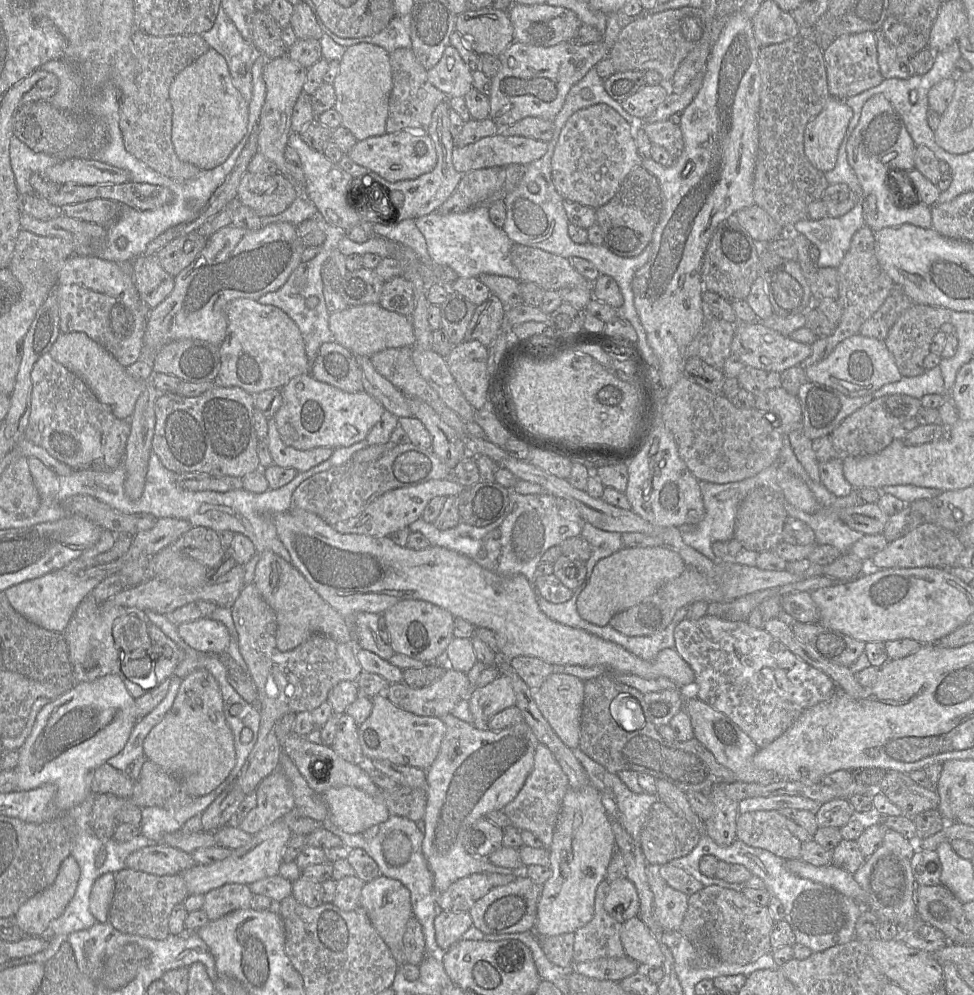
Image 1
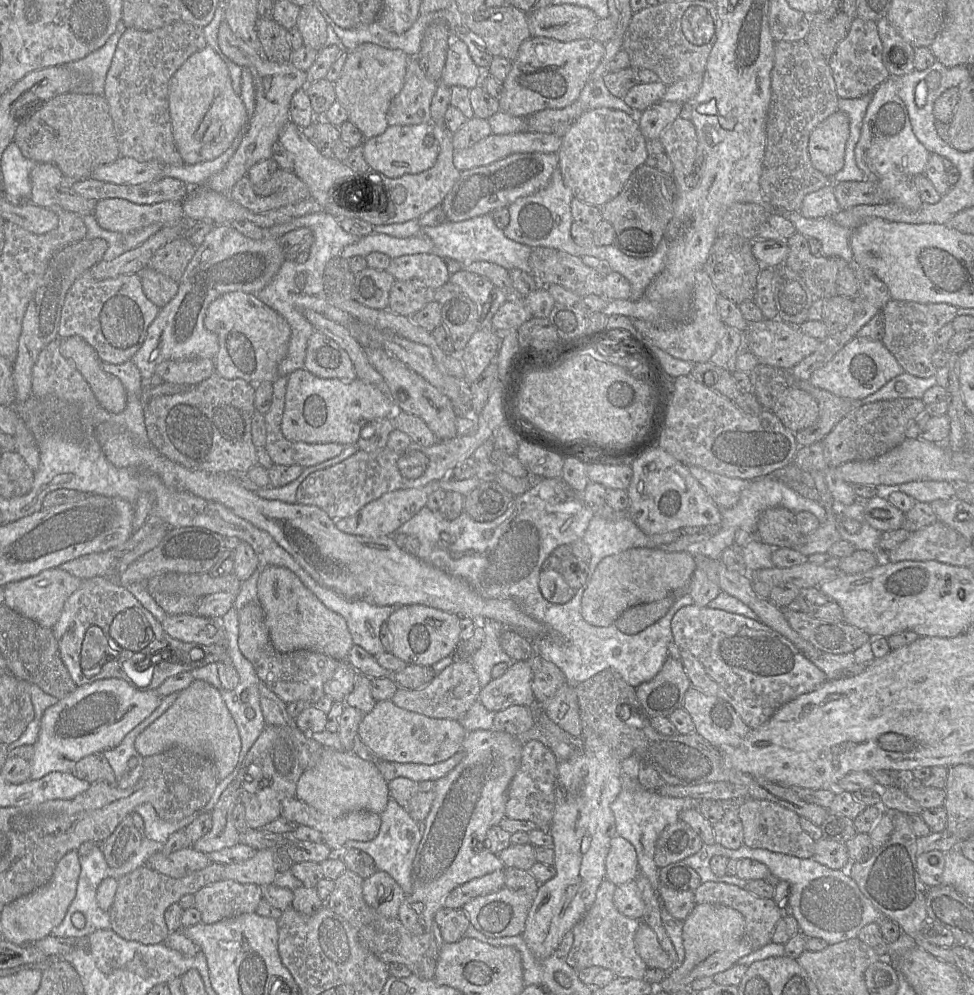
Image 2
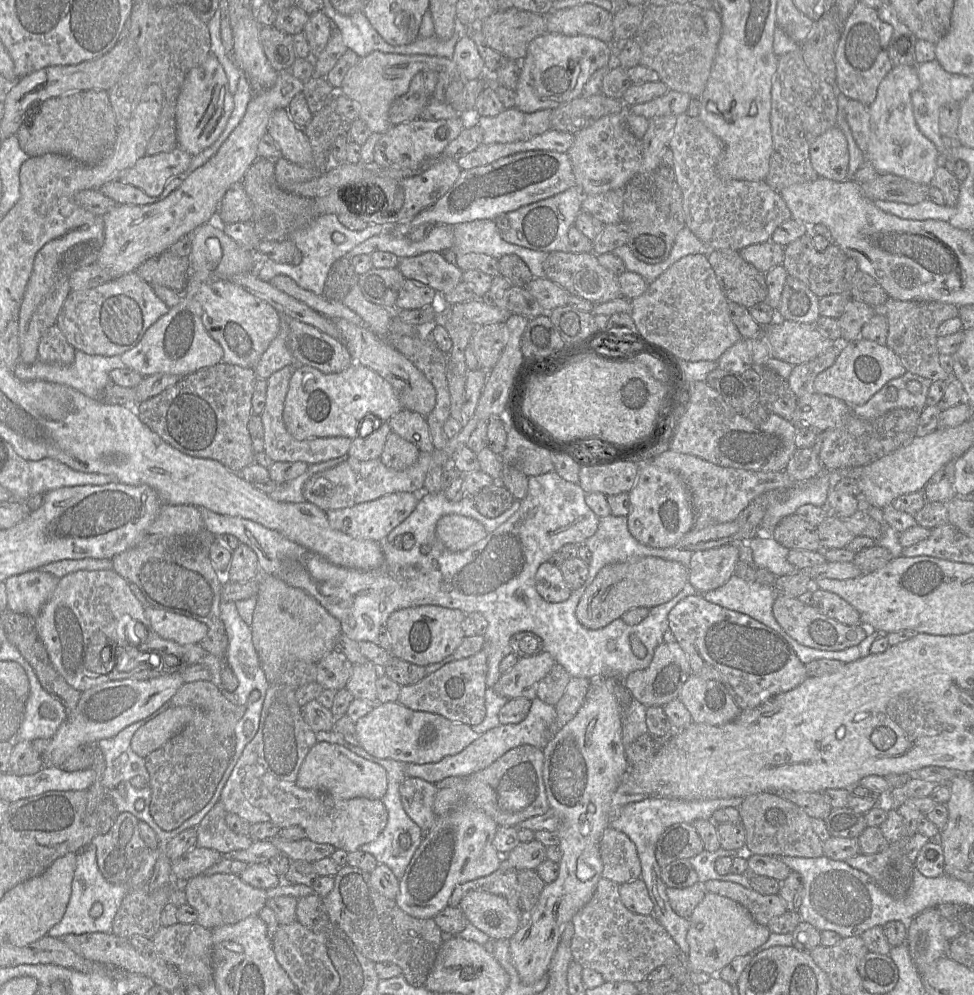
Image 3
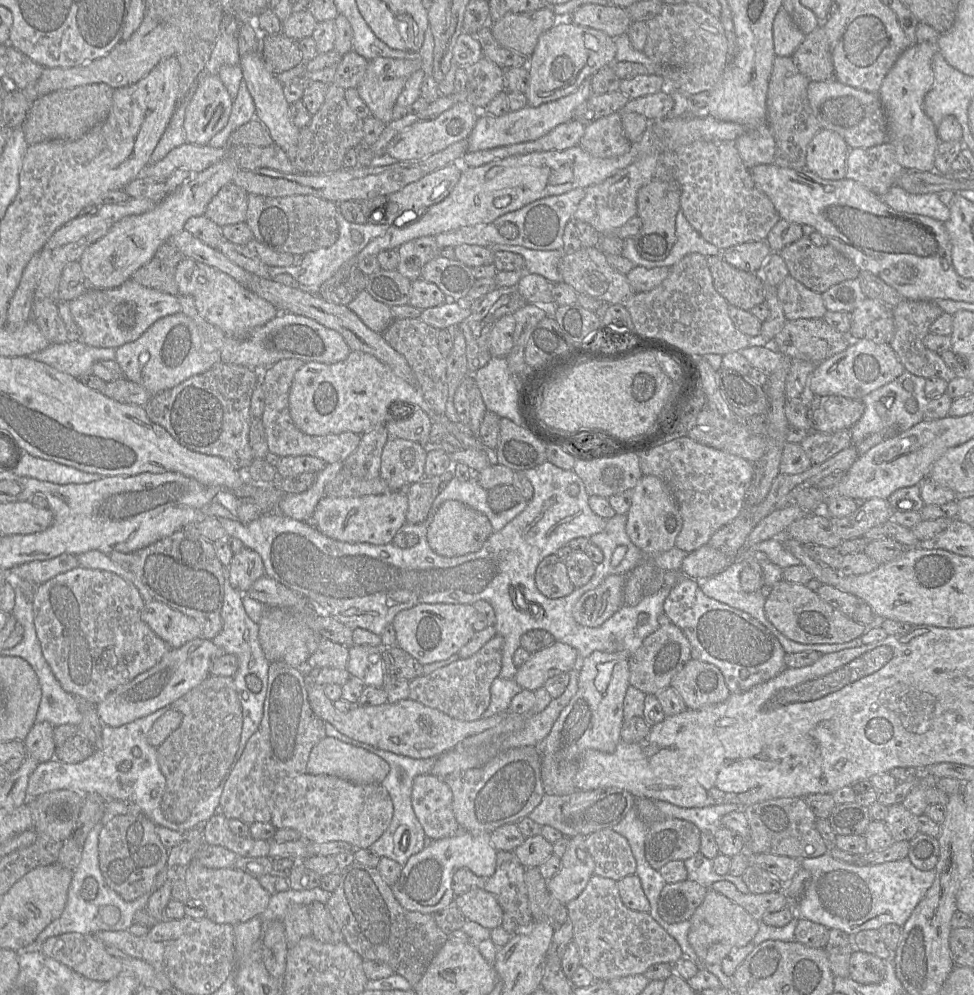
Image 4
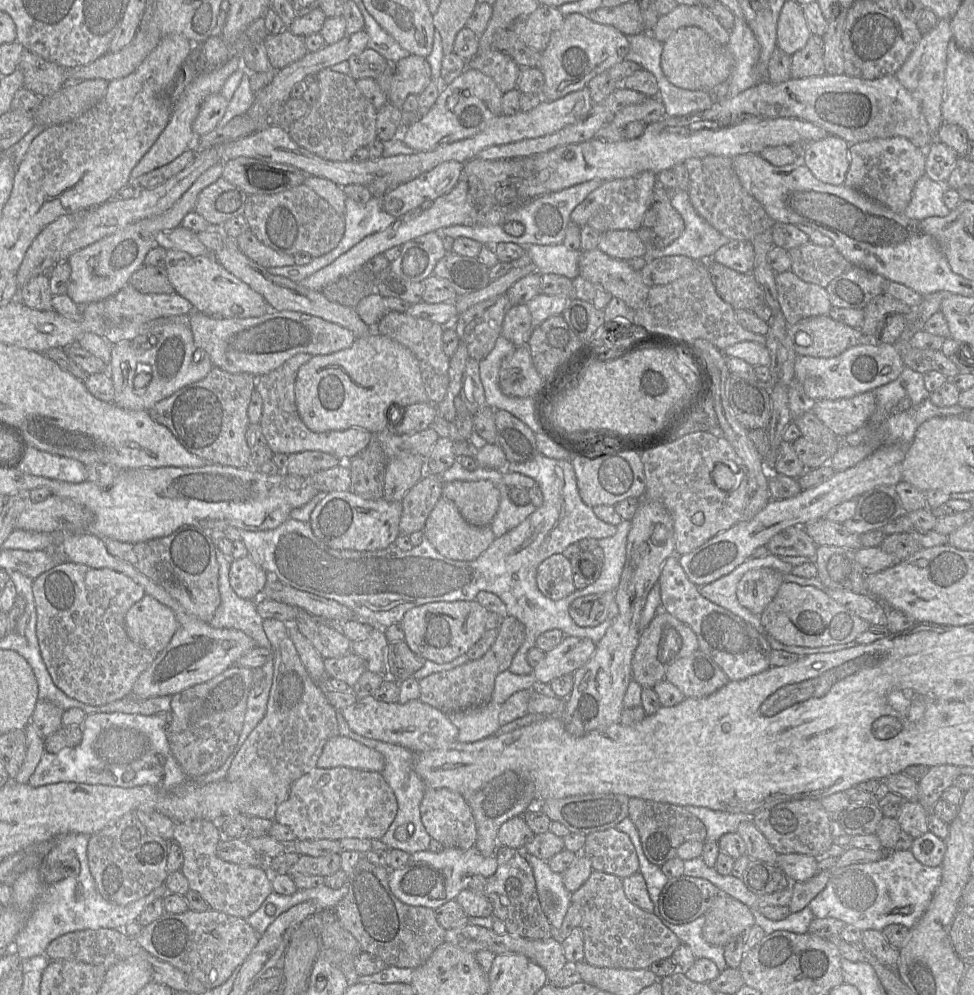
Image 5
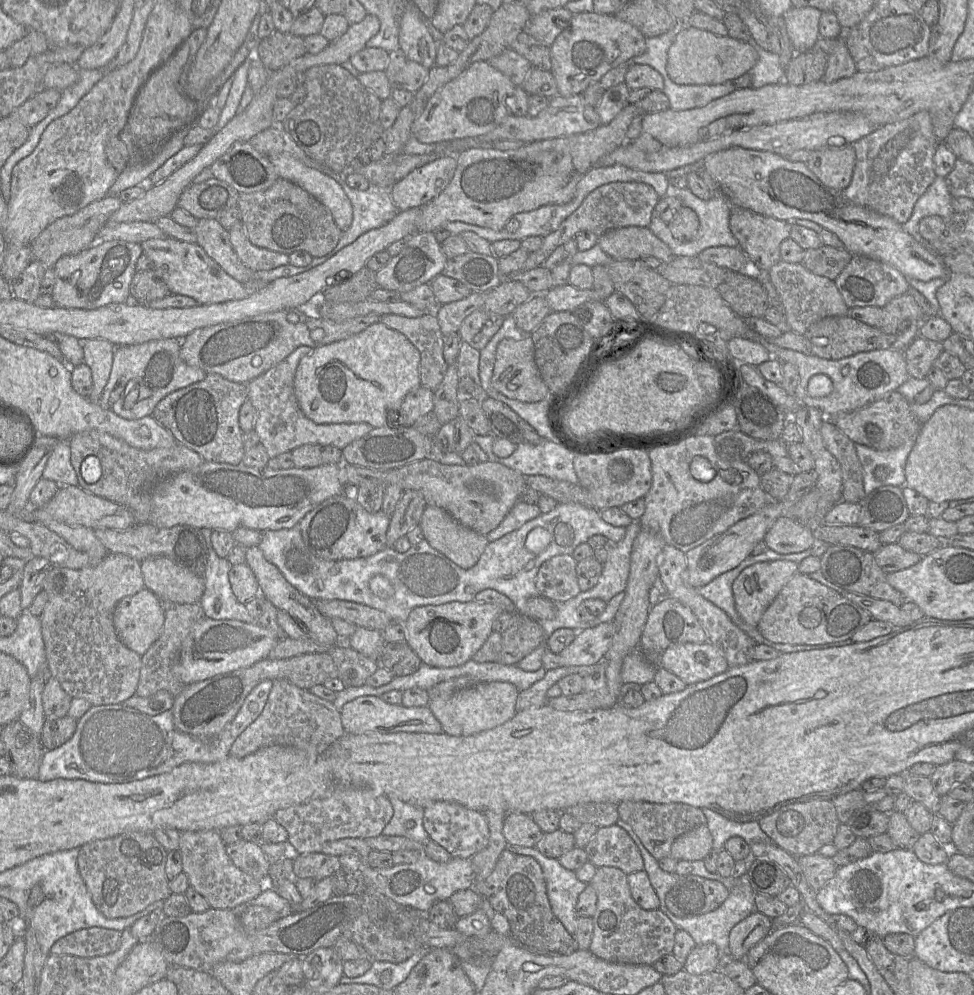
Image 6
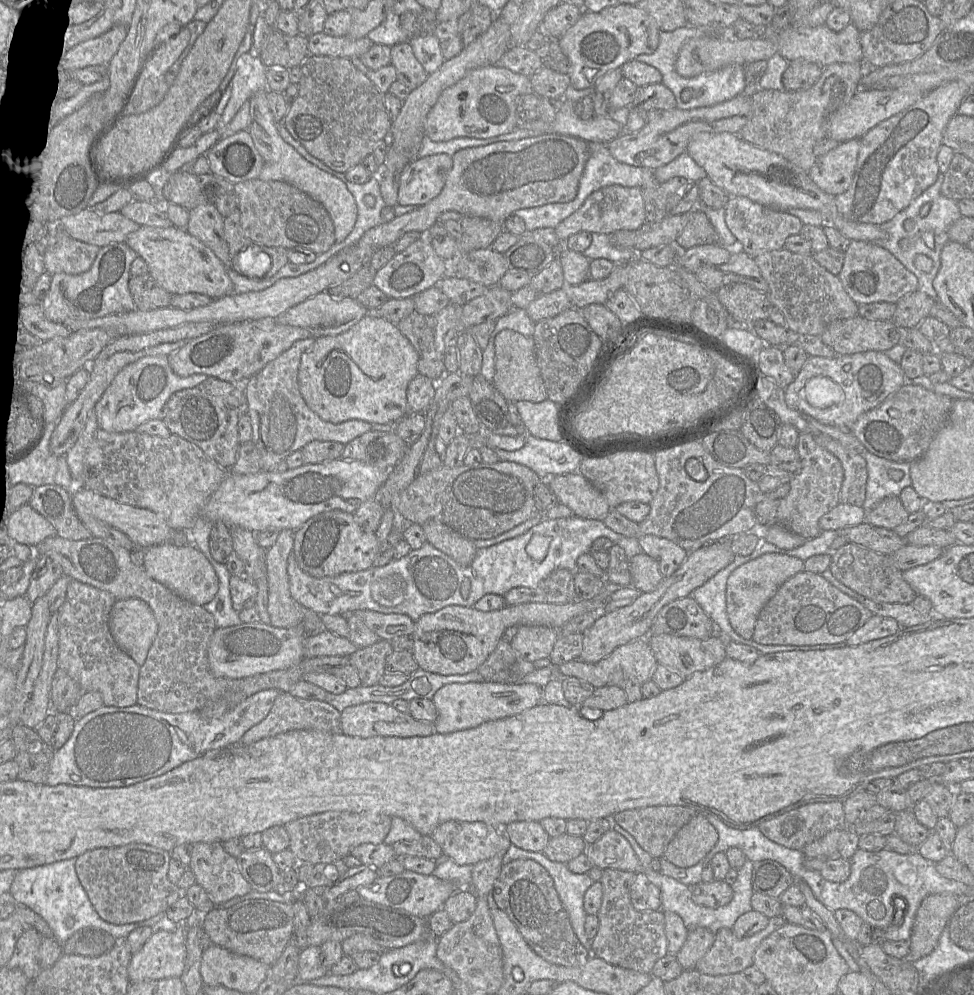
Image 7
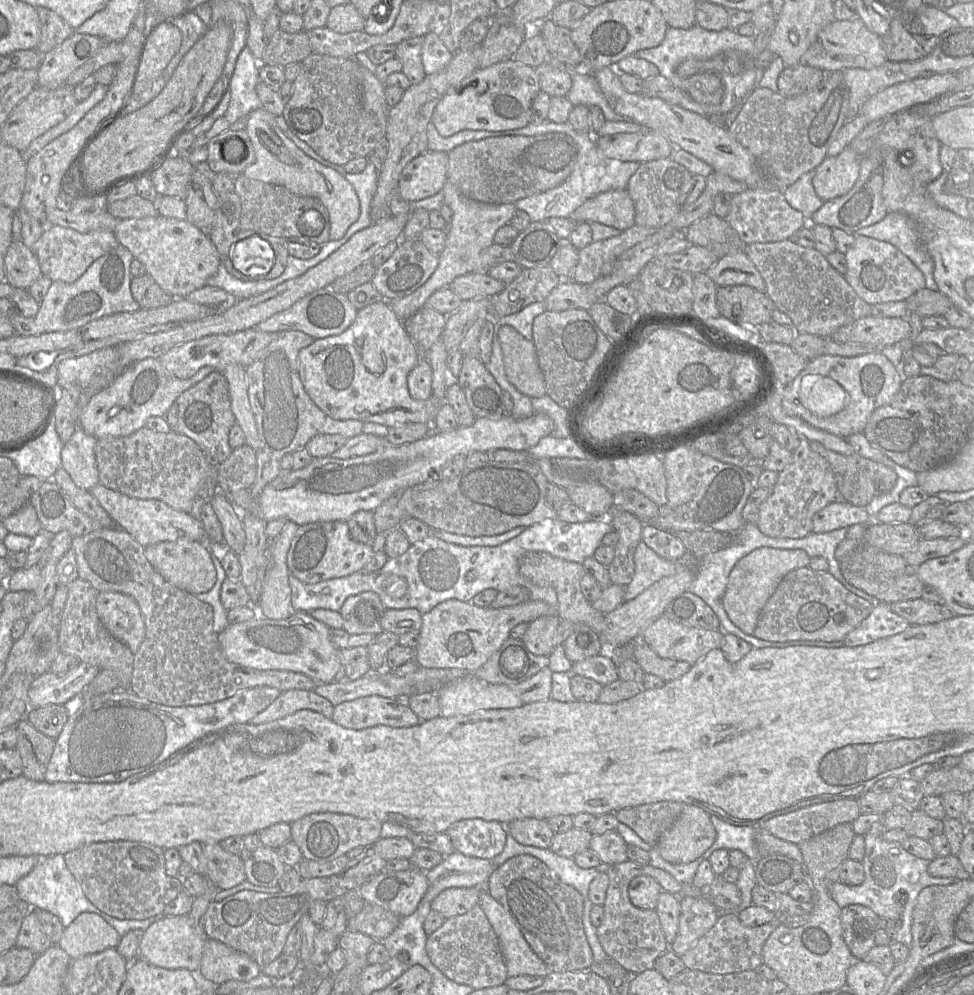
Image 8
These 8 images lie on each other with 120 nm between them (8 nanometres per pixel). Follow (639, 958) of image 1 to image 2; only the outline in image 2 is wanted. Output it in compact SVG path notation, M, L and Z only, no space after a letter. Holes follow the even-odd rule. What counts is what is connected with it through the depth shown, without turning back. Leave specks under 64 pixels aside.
M640 921L634 941L638 954L648 968L659 968L664 971L673 969L675 962L663 950L649 925Z

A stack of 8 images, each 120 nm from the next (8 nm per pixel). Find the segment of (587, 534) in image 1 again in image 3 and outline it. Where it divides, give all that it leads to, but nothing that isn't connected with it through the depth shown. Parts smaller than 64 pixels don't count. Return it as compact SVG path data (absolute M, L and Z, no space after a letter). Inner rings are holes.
M613 514L600 518L597 531L594 535L585 540L584 544L589 548L592 554L592 559L588 567L589 574L583 584L588 587L592 584L598 572L609 564L623 563L653 556L665 560L677 561L689 569L692 555L692 551L687 549L679 549L676 547L653 548L640 543L629 532L627 516L614 516Z

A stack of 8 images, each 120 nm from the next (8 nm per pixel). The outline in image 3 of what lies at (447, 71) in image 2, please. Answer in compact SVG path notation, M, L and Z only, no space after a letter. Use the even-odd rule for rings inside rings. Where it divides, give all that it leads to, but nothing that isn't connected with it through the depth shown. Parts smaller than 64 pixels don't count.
M466 35L456 43L452 60L456 63L464 81L484 77L487 74L485 63L475 42Z

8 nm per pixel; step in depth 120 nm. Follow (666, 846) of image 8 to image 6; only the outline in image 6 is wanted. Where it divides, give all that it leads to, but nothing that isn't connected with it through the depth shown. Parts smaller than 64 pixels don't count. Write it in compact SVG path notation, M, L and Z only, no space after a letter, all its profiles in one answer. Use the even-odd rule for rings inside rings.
M700 825L672 843L669 856L676 860L703 860L713 847L713 836L706 825Z

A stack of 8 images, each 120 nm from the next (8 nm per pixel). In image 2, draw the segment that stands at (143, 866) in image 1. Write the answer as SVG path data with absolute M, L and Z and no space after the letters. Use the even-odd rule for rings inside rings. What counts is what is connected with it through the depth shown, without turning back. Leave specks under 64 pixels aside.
M185 847L165 855L162 851L151 855L146 867L171 878L182 878L211 864L207 854Z

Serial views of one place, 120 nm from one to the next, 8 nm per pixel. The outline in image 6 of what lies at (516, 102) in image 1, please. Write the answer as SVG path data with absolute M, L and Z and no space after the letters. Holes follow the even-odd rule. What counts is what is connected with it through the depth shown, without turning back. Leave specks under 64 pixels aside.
M595 11L574 14L567 28L550 46L551 72L557 82L558 94L562 96L582 94L588 85L599 81L610 69L623 63L630 63L633 57L643 54L646 50L646 39L637 27L614 14L600 14Z

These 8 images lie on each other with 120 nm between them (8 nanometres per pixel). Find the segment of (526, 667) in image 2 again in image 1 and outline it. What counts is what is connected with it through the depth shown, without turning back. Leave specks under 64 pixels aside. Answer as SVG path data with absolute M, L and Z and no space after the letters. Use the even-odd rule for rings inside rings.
M500 673L484 687L474 687L468 695L473 725L486 728L489 720L502 710L516 705L516 696L510 679Z

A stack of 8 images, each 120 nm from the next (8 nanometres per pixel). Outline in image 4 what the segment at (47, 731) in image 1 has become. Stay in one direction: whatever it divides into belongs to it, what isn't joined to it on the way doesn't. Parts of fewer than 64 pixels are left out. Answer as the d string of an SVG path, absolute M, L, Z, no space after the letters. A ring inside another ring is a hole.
M202 637L191 640L181 647L170 648L155 666L118 686L96 704L96 711L102 724L119 727L170 705L211 676L209 674L212 663L223 655L224 652L211 640Z

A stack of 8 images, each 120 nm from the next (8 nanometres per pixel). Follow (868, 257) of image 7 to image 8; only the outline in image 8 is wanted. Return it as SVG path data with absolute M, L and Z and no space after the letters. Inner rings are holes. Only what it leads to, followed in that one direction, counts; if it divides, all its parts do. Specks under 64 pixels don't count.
M856 234L854 244L845 257L845 279L857 295L870 305L903 301L926 287L921 270L899 248L889 243Z

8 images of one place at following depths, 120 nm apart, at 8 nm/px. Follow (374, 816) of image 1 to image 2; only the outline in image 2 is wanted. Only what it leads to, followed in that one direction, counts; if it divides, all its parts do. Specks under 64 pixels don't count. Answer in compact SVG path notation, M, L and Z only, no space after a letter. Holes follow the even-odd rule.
M324 747L316 766L305 769L297 783L296 798L319 812L331 817L340 817L354 811L382 814L387 807L390 793L388 781L377 765L357 754Z

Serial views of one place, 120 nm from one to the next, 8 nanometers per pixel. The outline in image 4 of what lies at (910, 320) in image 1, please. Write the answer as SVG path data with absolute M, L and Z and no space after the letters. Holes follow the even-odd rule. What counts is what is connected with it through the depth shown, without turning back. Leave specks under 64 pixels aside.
M903 300L892 308L894 334L889 345L894 350L906 371L925 379L938 377L949 382L957 377L956 373L946 366L939 354L928 349L923 343L925 336L930 333L929 328L931 324L943 312L935 301Z

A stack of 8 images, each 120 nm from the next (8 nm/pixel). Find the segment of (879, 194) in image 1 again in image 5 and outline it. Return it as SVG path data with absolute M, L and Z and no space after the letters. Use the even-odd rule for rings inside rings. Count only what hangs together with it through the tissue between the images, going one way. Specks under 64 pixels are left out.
M940 19L936 26L922 35L903 65L895 72L898 81L919 102L931 134L938 132L944 123L941 115L944 77L947 64L947 48L952 40L950 20Z

